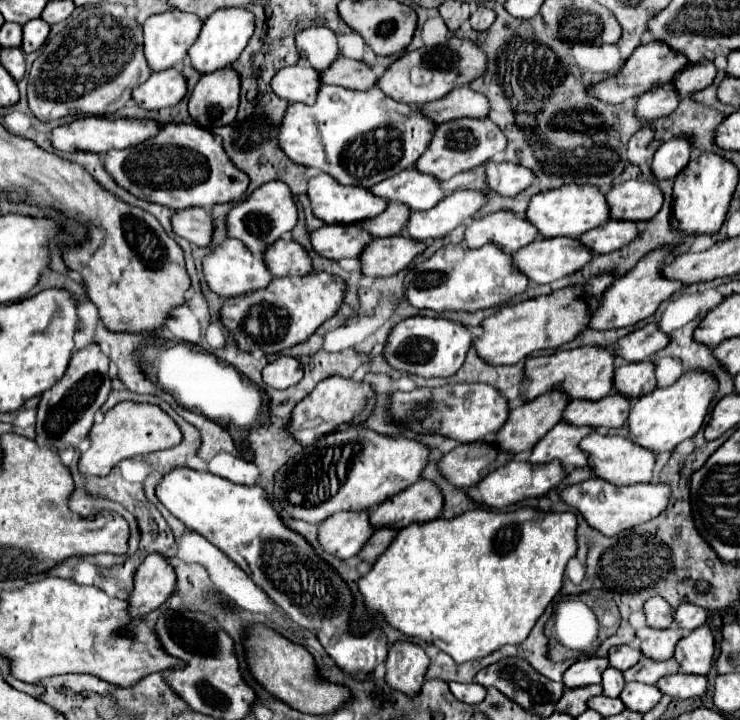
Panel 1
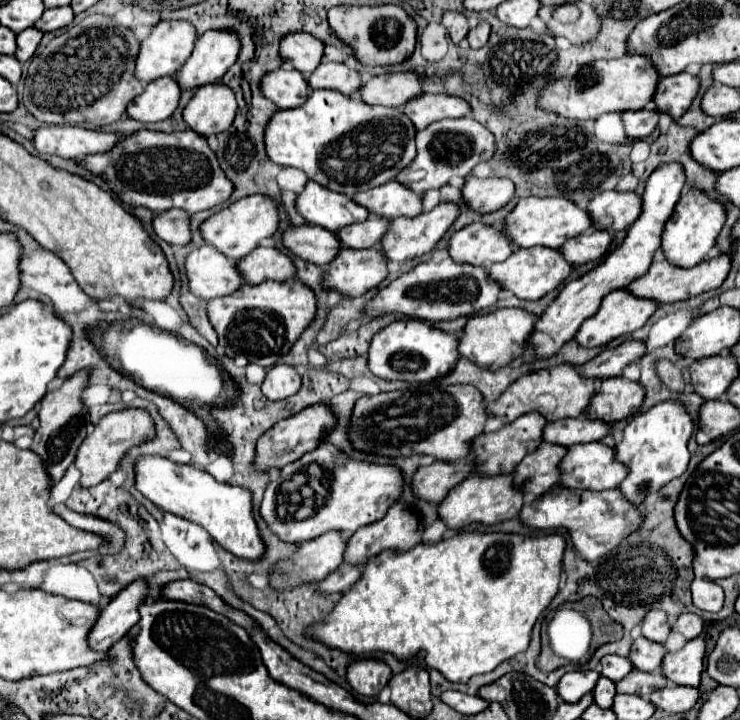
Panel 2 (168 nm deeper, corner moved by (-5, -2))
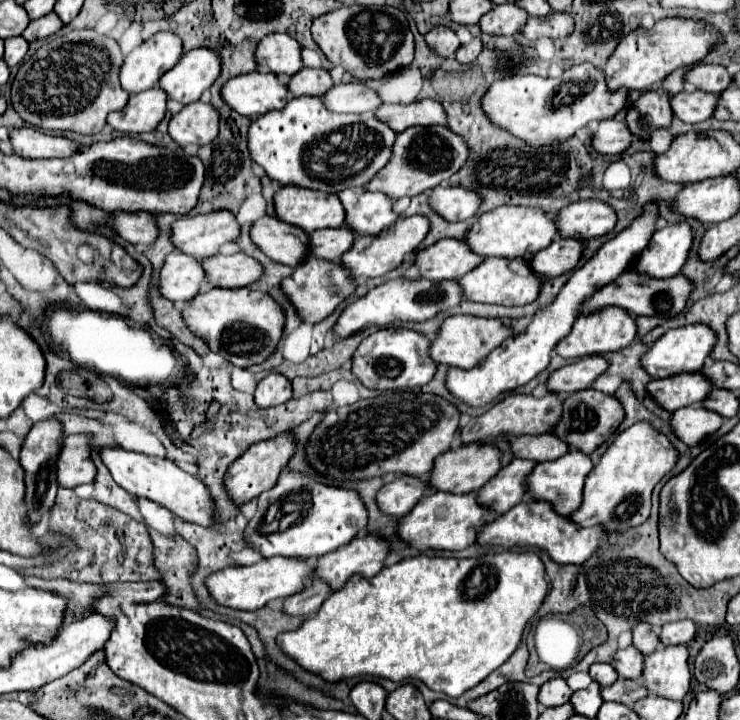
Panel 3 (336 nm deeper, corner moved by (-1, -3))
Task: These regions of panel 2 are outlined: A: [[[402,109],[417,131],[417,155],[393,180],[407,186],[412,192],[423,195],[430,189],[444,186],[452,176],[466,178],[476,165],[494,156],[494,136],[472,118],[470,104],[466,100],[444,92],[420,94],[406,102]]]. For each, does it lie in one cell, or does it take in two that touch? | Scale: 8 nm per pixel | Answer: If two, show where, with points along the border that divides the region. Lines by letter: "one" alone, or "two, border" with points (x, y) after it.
A: two, border (470, 115), (443, 118), (429, 123), (422, 129), (416, 130)

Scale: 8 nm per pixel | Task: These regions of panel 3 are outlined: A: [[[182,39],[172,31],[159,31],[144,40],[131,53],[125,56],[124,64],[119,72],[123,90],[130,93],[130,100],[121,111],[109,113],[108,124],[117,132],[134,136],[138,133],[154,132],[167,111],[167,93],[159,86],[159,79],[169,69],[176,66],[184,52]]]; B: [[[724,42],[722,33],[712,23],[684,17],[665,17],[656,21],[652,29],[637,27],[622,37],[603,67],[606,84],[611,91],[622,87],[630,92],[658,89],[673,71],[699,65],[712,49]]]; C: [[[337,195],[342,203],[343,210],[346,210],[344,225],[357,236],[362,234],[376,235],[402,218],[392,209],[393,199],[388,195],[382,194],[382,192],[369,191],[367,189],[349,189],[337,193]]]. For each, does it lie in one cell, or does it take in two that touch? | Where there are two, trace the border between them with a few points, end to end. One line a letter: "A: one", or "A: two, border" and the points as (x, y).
A: two, border (158, 86), (156, 85), (131, 94)
B: one
C: one

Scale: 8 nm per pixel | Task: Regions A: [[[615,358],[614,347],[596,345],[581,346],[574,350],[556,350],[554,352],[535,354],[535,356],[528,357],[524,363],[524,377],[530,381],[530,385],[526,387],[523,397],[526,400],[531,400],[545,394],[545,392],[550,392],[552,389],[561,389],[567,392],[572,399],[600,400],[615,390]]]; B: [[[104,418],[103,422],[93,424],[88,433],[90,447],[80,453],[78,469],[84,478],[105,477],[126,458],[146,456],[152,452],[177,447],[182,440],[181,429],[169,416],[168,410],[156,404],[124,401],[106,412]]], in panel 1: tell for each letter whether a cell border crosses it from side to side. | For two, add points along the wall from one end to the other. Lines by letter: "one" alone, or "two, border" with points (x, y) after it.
A: one
B: one

